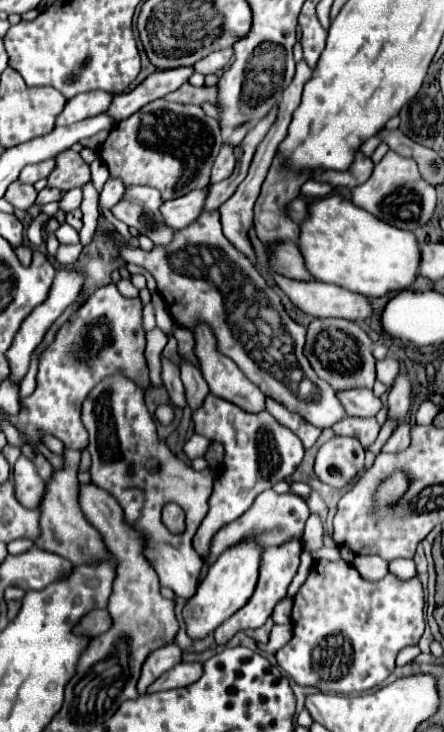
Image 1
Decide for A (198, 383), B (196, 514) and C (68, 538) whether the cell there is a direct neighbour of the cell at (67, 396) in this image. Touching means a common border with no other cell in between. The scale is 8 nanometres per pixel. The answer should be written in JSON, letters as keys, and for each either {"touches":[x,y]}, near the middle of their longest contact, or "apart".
{"A":"apart","B":{"touches":[90,391]},"C":{"touches":[71,448]}}

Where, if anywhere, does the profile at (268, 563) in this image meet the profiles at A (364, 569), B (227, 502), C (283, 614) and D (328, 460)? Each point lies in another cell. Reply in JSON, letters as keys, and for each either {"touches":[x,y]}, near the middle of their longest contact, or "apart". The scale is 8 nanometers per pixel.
{"A":"apart","B":"apart","C":{"touches":[276,604]},"D":"apart"}

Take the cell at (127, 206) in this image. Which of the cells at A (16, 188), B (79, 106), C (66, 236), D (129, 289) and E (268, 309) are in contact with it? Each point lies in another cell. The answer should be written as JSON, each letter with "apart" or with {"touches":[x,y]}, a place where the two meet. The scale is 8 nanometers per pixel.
{"A":"apart","B":"apart","C":"apart","D":"apart","E":{"touches":[168,242]}}

